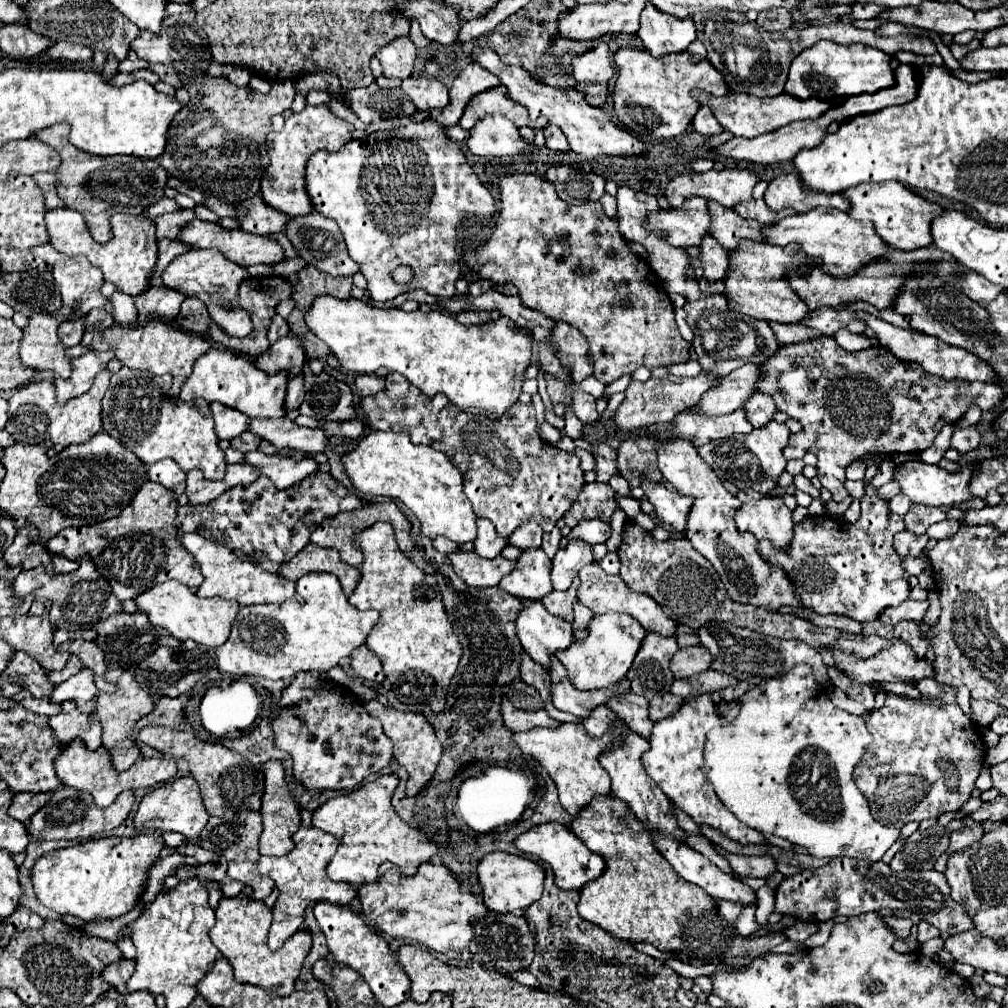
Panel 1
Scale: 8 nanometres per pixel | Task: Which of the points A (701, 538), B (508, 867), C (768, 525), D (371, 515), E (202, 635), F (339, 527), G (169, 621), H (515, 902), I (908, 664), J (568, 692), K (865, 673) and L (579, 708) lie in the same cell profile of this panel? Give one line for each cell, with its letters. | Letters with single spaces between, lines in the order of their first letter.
A
B H
C
D F
E G
I K
J L

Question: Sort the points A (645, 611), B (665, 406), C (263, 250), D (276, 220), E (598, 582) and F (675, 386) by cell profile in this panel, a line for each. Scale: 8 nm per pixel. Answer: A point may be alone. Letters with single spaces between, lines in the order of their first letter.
A E
B F
C
D

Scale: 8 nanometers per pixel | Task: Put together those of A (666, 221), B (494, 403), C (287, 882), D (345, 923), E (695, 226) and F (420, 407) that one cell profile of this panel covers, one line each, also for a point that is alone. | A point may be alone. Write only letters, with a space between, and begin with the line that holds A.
A E
B
C
D
F

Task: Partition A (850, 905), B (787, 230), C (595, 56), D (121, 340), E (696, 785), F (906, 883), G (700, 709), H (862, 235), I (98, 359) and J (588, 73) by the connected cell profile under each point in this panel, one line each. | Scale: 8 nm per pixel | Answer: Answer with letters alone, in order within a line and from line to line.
A F
B H
C J
D
E G
I

